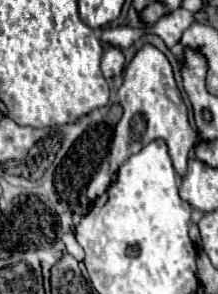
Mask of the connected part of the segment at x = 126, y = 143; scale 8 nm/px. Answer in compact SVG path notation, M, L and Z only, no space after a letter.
M144 45L134 59L130 61L126 73L124 73L124 83L118 89L118 101L124 109L122 119L116 125L116 135L112 143L112 153L110 153L110 175L112 179L116 177L116 171L120 165L140 149L144 149L148 143L162 139L168 145L170 159L174 163L174 169L180 177L186 175L186 163L188 163L188 153L190 149L200 141L198 133L190 129L188 123L188 113L186 105L182 101L182 95L176 87L172 67L164 53L160 53L152 45Z

